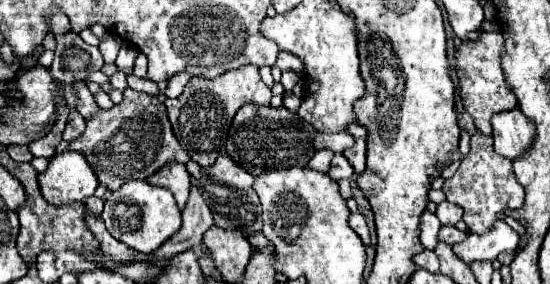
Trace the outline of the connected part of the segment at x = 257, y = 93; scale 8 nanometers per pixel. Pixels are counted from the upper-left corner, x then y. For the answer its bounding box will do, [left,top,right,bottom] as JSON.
[166,66,272,168]

